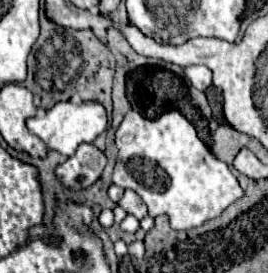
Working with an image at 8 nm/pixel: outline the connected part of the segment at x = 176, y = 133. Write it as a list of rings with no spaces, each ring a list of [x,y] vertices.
[[[177,109],[165,111],[157,119],[147,119],[137,111],[129,111],[115,133],[115,145],[119,149],[119,161],[127,171],[113,171],[113,183],[123,189],[133,189],[149,207],[149,217],[169,215],[173,229],[199,227],[205,221],[219,217],[233,201],[243,195],[239,181],[229,171],[229,167],[215,159],[209,147],[199,139],[195,125]]]

